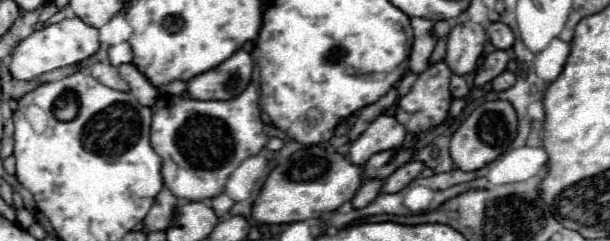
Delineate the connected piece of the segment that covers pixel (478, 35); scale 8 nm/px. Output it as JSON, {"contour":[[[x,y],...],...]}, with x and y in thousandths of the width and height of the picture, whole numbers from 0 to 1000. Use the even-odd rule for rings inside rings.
{"contour":[[[748,95],[731,170],[728,261],[748,311],[774,303],[792,220],[793,178],[797,178],[797,137],[790,112],[770,120],[761,95]]]}

